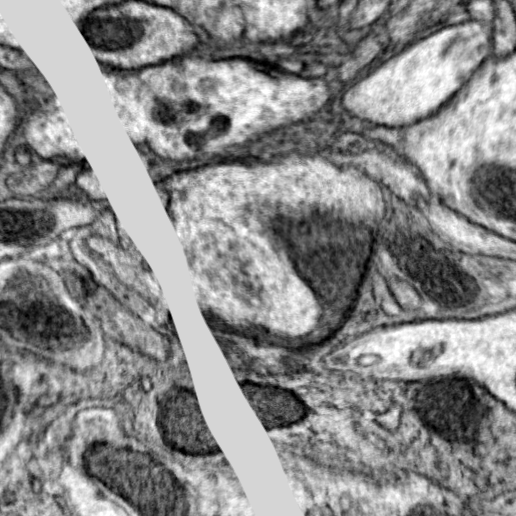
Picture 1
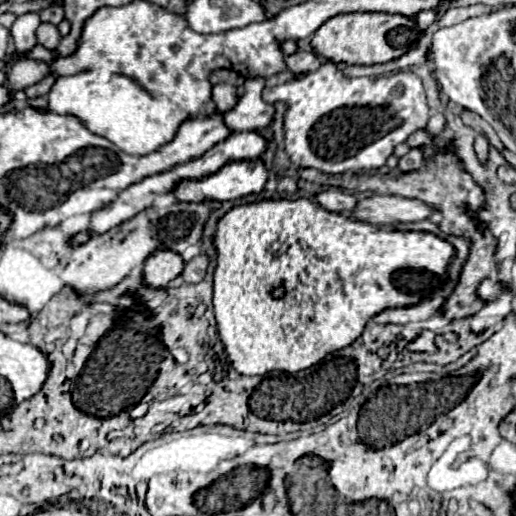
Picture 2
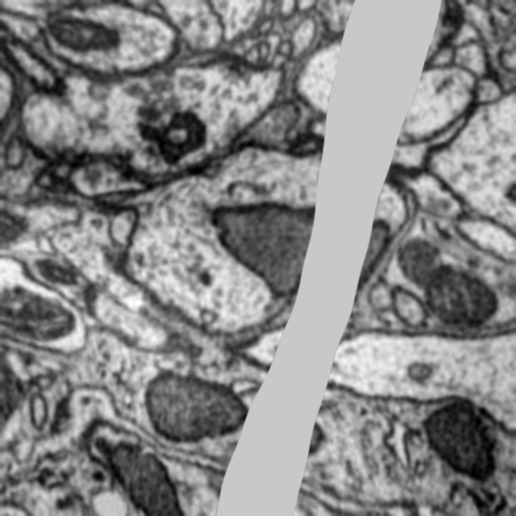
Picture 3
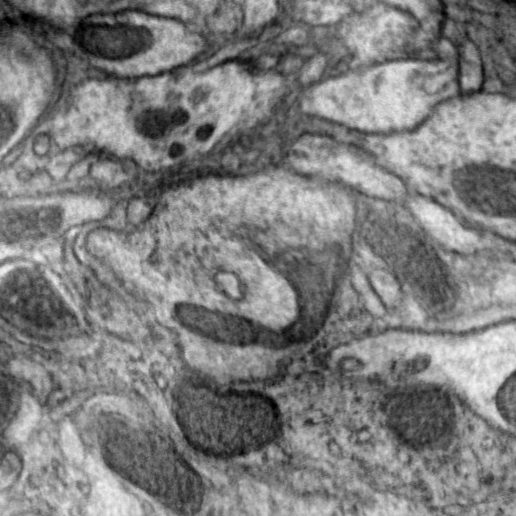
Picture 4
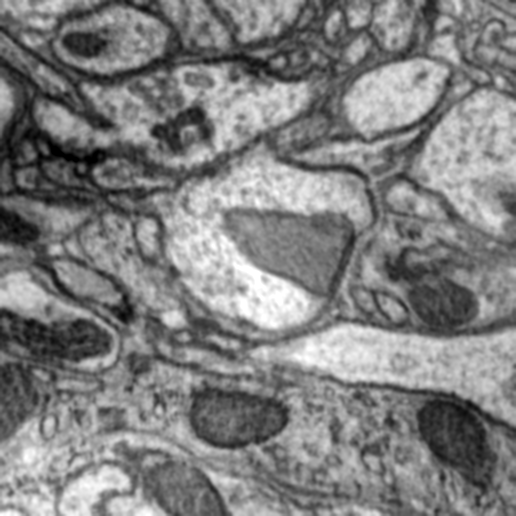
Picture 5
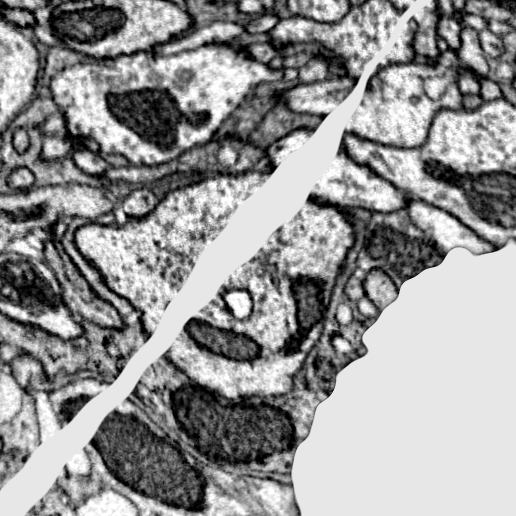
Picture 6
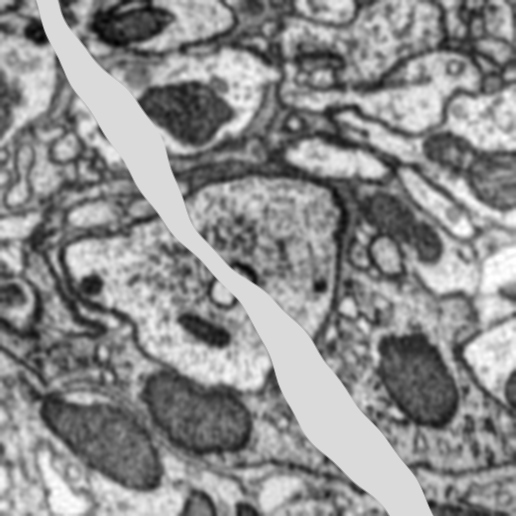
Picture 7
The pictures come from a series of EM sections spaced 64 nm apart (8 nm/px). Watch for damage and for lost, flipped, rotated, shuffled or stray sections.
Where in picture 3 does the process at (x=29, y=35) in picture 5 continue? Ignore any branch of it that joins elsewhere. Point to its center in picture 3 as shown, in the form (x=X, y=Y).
(x=22, y=29)

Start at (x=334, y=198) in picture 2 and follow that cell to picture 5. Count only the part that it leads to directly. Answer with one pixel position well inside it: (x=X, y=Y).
(x=149, y=234)

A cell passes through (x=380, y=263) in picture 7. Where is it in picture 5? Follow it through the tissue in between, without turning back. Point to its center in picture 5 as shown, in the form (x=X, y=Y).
(x=394, y=311)

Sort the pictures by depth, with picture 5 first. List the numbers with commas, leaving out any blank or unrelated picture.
5, 3, 1, 4, 6, 7, 2

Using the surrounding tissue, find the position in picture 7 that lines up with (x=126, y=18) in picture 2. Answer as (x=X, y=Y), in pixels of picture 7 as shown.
(x=405, y=4)

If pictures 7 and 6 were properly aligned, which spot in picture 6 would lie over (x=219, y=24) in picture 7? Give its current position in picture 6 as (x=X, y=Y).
(x=176, y=25)

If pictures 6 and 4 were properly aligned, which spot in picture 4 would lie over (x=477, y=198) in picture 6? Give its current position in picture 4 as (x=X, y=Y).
(x=460, y=187)

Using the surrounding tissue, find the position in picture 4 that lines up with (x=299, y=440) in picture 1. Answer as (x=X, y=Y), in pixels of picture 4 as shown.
(x=274, y=465)

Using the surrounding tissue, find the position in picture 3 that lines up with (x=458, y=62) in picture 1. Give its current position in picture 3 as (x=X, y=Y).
(x=450, y=100)

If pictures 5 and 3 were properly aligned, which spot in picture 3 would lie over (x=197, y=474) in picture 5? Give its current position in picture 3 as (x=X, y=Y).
(x=159, y=468)

